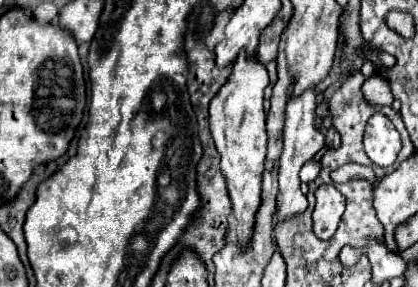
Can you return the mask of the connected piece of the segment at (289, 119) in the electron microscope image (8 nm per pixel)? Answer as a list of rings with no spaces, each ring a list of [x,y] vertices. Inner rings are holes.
[[[310,87],[300,95],[290,95],[284,109],[284,129],[282,129],[282,141],[284,149],[278,159],[278,195],[276,195],[276,221],[282,223],[294,215],[300,215],[306,211],[308,201],[306,195],[300,191],[300,169],[306,161],[310,161],[318,151],[324,149],[324,135],[314,125],[314,111],[316,111],[316,89]]]

